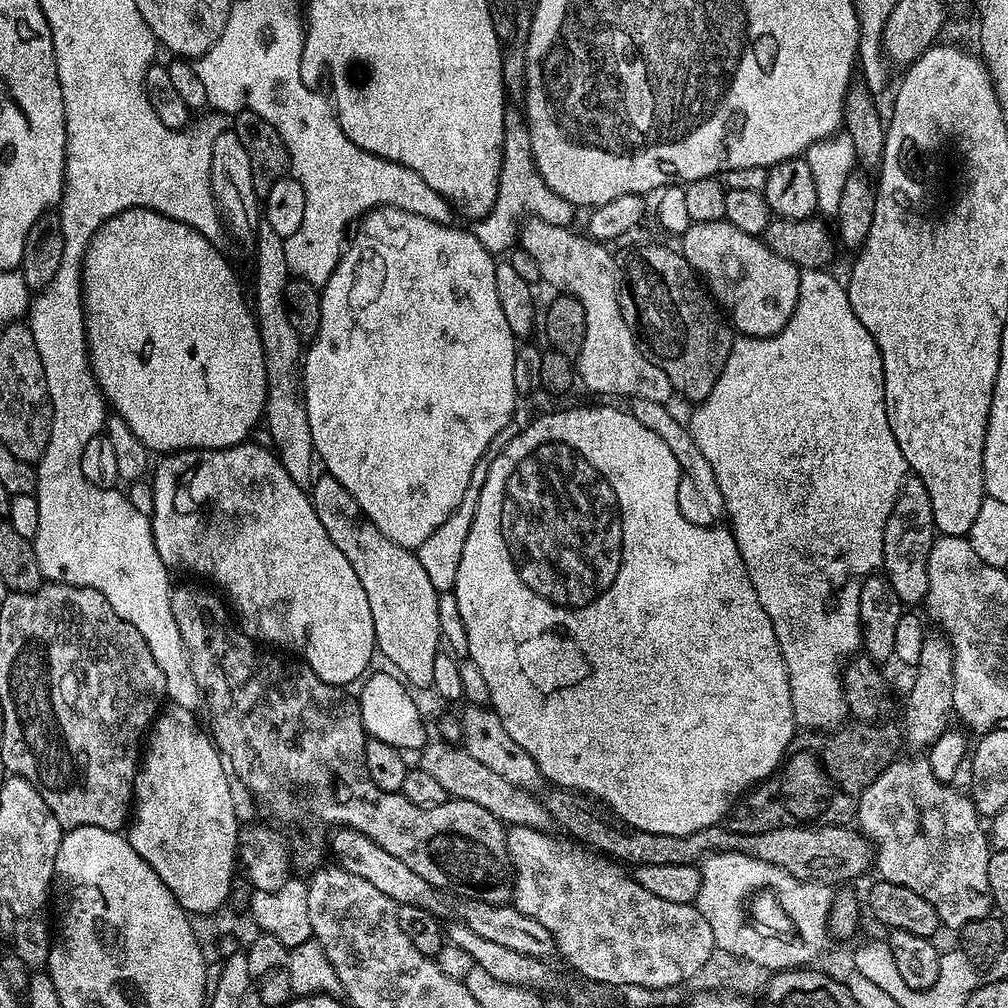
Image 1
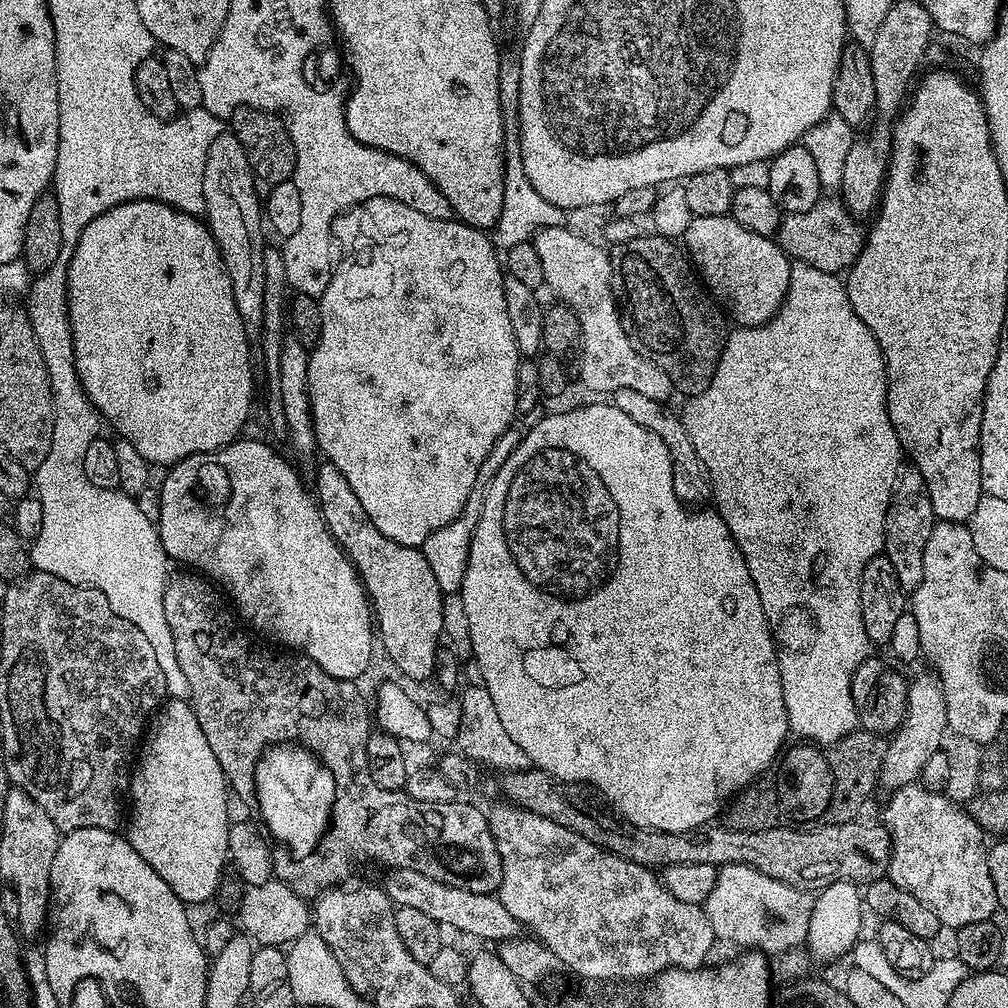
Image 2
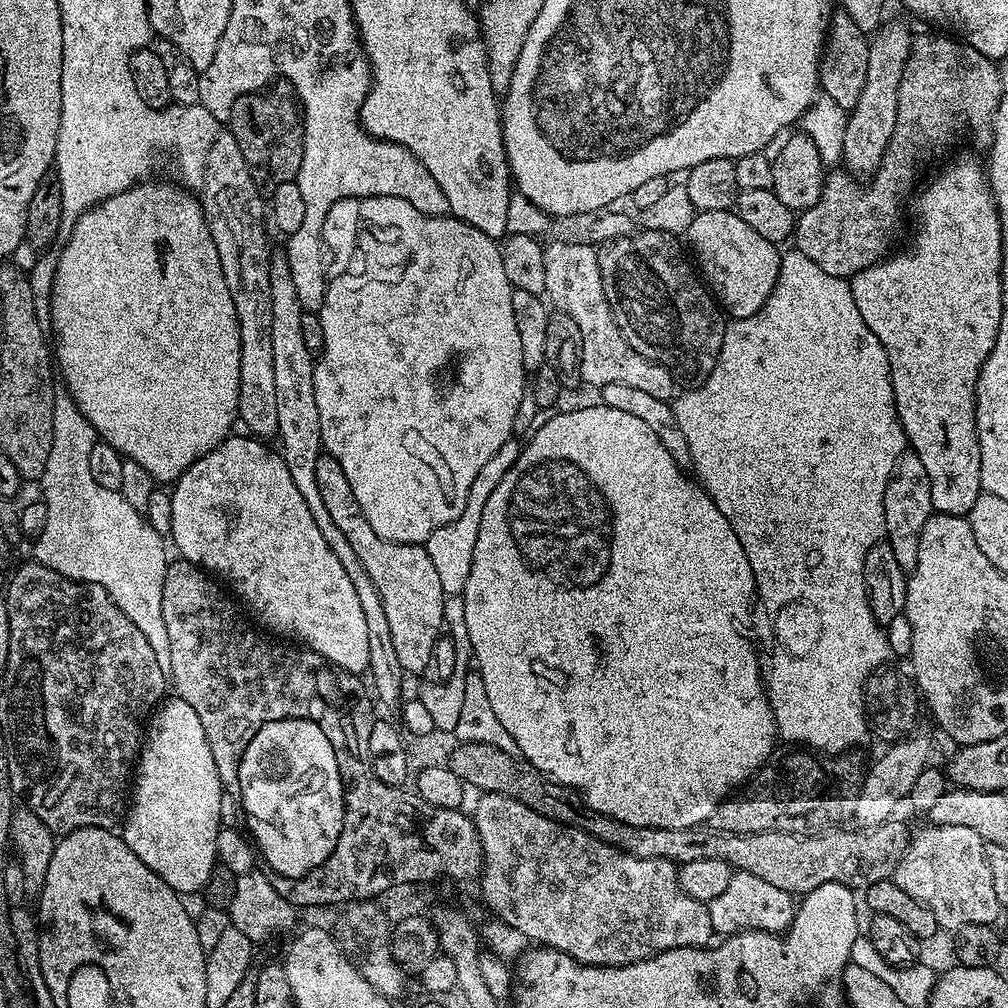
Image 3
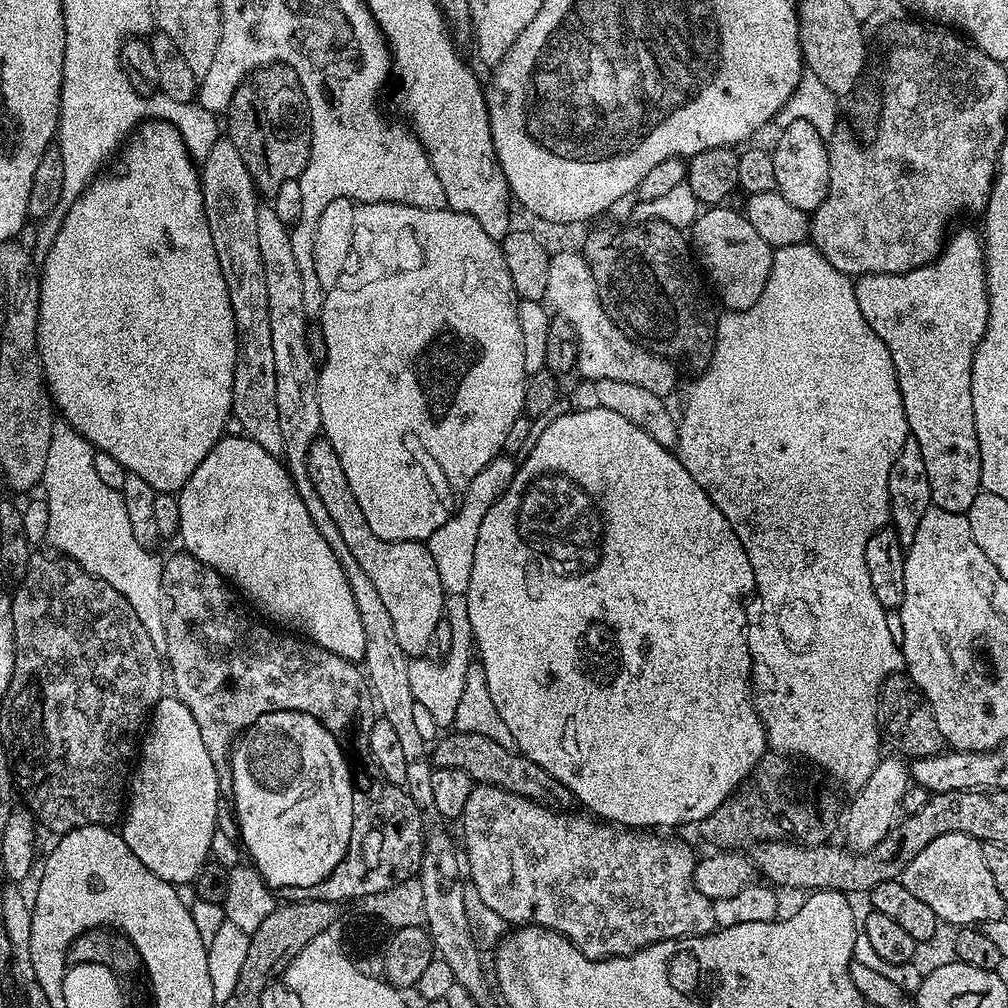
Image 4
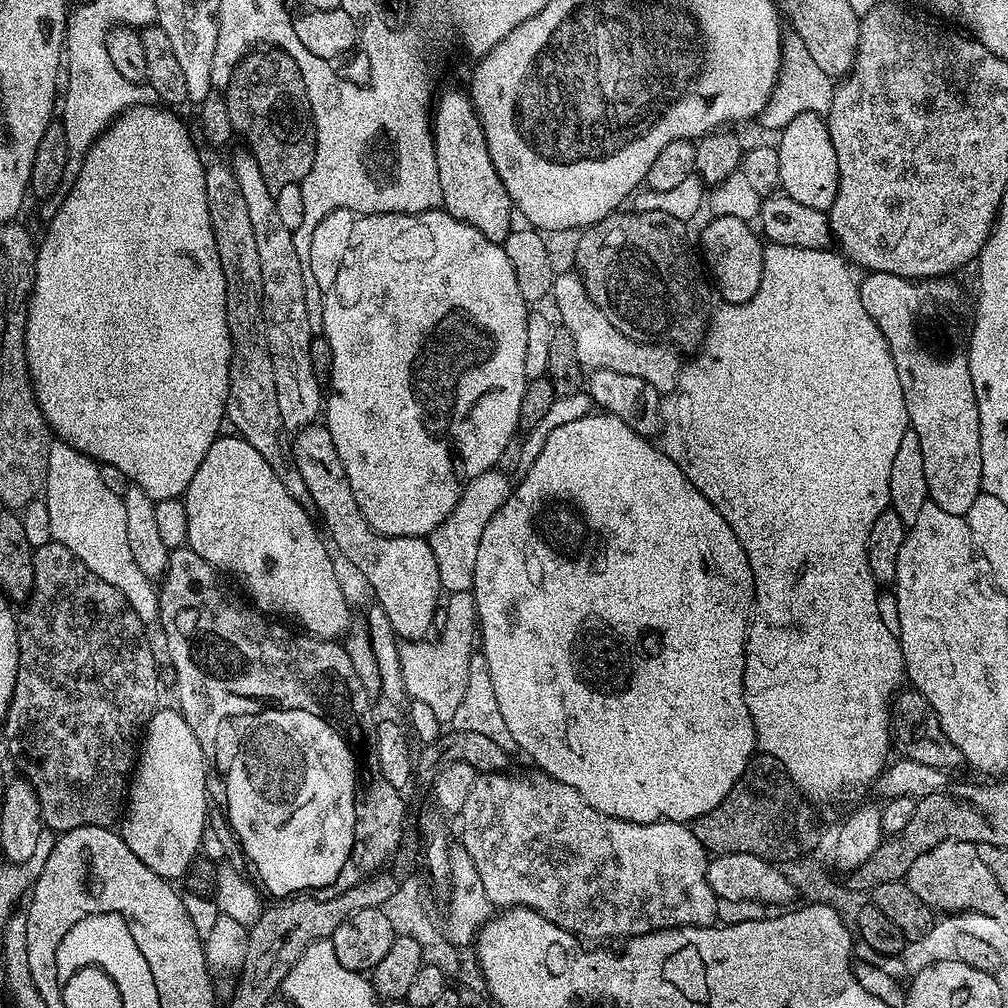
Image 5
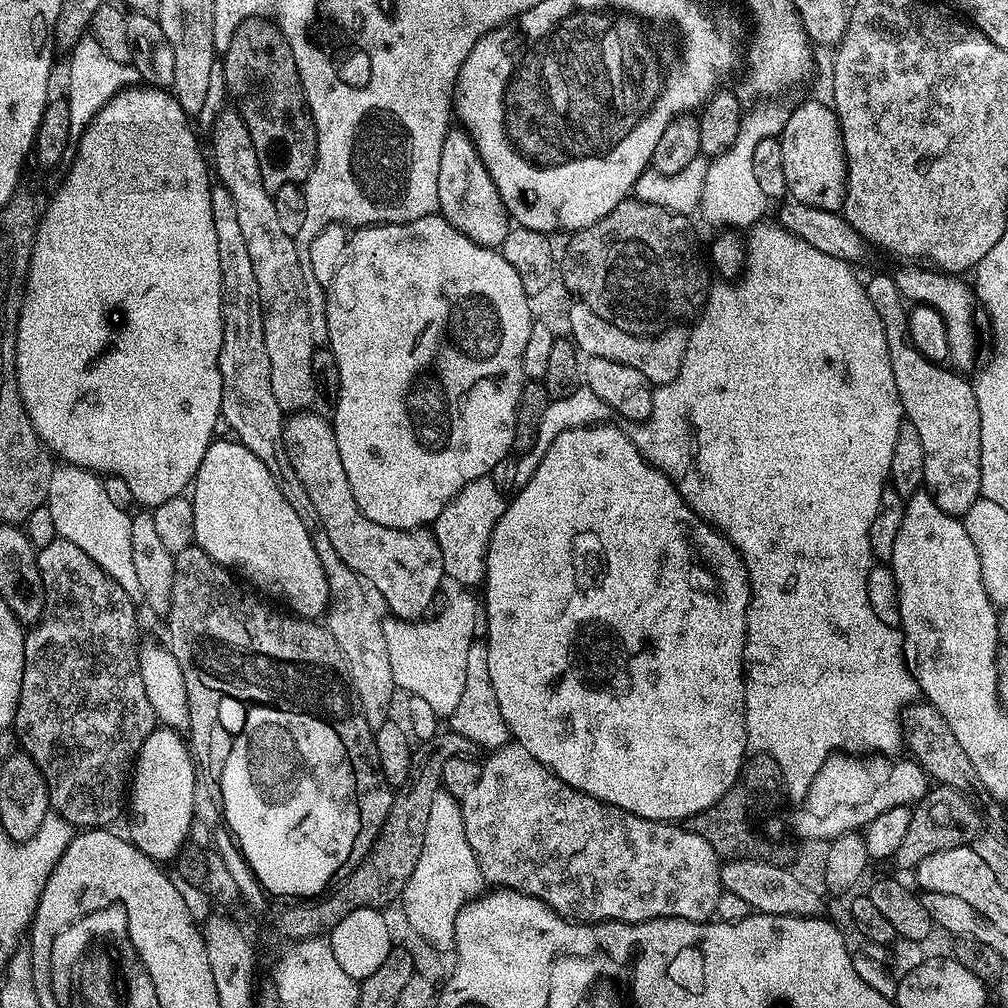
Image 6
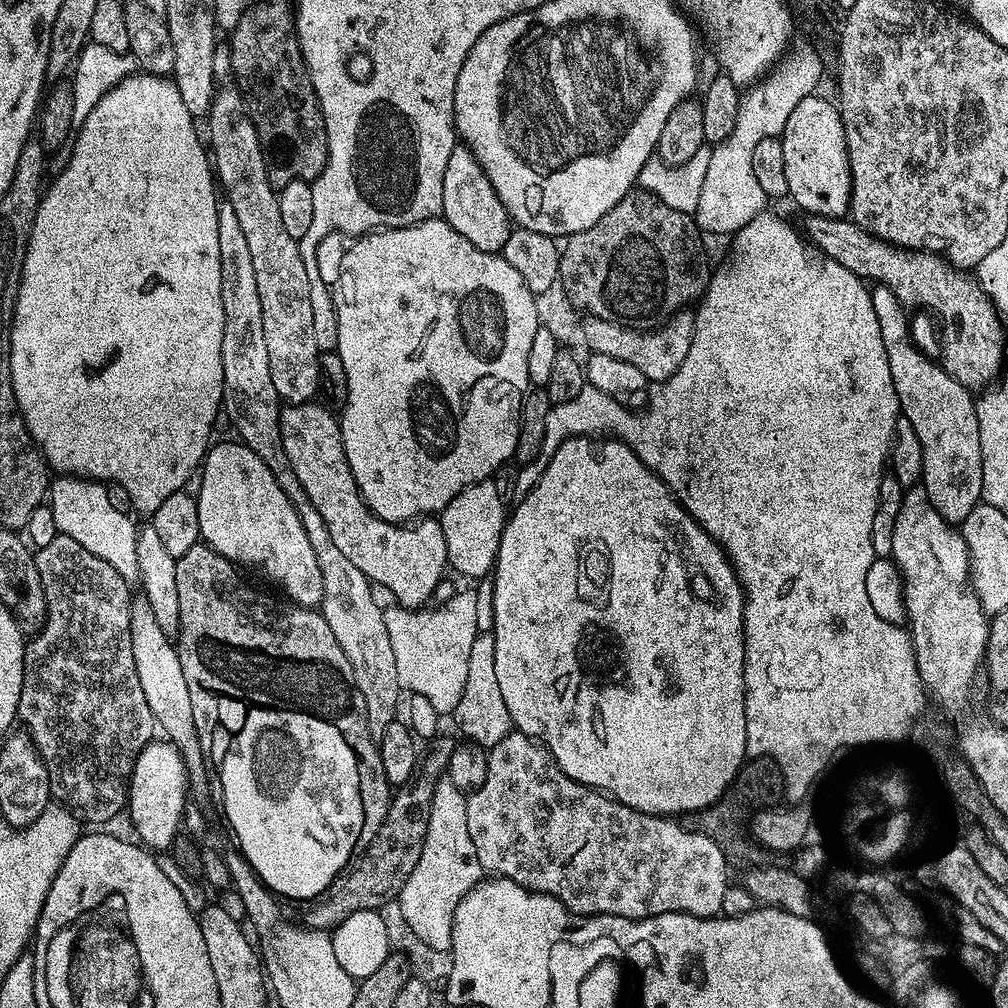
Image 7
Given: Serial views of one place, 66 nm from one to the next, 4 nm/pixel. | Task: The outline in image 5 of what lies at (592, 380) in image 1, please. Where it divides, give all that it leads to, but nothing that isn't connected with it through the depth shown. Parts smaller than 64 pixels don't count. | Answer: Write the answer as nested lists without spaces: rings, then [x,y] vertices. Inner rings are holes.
[[[561,271],[557,275],[552,284],[550,300],[556,303],[559,323],[570,334],[570,338],[574,338],[574,350],[578,350],[578,358],[585,369],[618,370],[618,374],[631,374],[634,378],[642,378],[642,382],[650,382],[650,386],[662,394],[675,390],[680,380],[681,353],[667,344],[647,344],[622,334],[618,326],[614,326],[614,322],[610,322],[610,318],[598,310],[575,271]]]

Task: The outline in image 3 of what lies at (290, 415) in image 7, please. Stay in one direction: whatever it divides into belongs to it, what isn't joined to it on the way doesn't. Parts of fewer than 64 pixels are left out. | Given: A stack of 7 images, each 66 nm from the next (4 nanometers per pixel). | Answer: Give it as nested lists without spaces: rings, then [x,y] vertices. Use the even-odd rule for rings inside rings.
[[[321,454],[318,458],[318,491],[322,494],[322,503],[330,514],[330,519],[342,530],[342,534],[350,541],[354,554],[366,566],[366,574],[370,574],[370,582],[378,586],[378,594],[382,598],[382,607],[386,609],[386,622],[390,622],[390,638],[394,638],[394,650],[398,653],[398,662],[405,673],[424,672],[432,660],[432,651],[436,648],[436,639],[445,627],[444,601],[446,594],[442,590],[442,582],[430,562],[430,554],[419,544],[389,544],[378,538],[374,530],[370,530],[370,522],[366,522],[366,514],[362,514],[362,506],[358,506],[358,498],[354,498],[354,490],[350,490],[350,482],[346,482],[346,474],[342,474],[342,466],[333,456]]]

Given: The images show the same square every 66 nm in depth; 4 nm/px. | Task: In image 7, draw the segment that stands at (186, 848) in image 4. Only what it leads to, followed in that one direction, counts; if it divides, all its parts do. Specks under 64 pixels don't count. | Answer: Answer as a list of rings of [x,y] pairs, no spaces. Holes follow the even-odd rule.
[[[164,738],[153,739],[138,754],[132,771],[132,782],[128,786],[126,816],[132,819],[135,839],[149,850],[171,849],[182,832],[185,809],[190,804],[188,771],[175,745]]]

